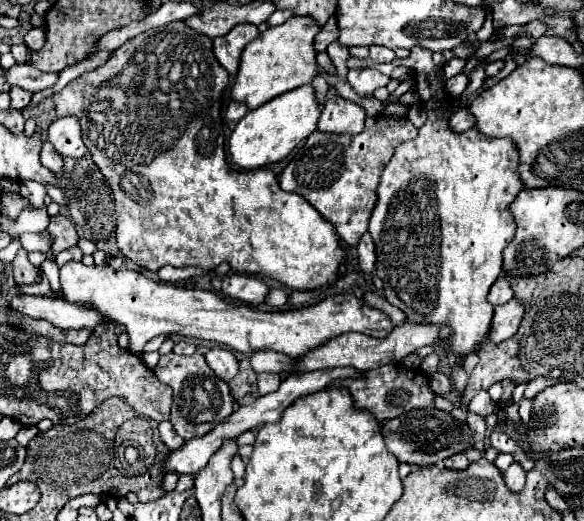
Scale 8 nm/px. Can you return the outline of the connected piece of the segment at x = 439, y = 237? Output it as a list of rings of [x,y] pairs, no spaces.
[[[412,49],[410,57],[406,57],[406,59],[395,58],[390,63],[376,63],[369,57],[366,59],[350,57],[347,61],[349,69],[375,68],[387,76],[397,66],[410,67],[416,73],[416,91],[420,95],[420,101],[428,107],[426,109],[428,119],[418,129],[418,137],[416,139],[398,145],[394,157],[390,159],[390,163],[382,171],[380,185],[378,185],[378,203],[374,207],[374,213],[372,213],[372,219],[370,219],[370,229],[368,229],[370,235],[372,235],[372,239],[374,239],[374,245],[376,245],[376,257],[378,257],[378,261],[376,261],[376,275],[384,281],[384,295],[386,295],[386,299],[394,307],[402,309],[406,313],[408,321],[414,321],[414,323],[436,323],[436,325],[448,323],[452,327],[454,333],[452,333],[450,339],[446,339],[440,345],[442,351],[450,351],[454,355],[468,355],[468,353],[472,353],[472,351],[478,349],[480,341],[490,331],[490,319],[492,319],[492,313],[494,313],[492,309],[494,307],[486,299],[488,297],[488,289],[498,279],[498,275],[502,271],[502,249],[508,245],[508,241],[512,241],[514,231],[516,231],[516,221],[514,221],[514,217],[512,217],[512,213],[510,213],[508,207],[516,199],[516,195],[524,189],[524,183],[518,177],[518,149],[516,149],[516,145],[514,145],[512,139],[490,139],[490,137],[482,135],[478,129],[470,129],[470,131],[464,131],[464,133],[456,133],[456,131],[450,129],[448,121],[450,121],[450,107],[452,107],[452,103],[450,103],[450,99],[442,99],[440,97],[440,95],[446,95],[446,93],[442,93],[444,91],[444,69],[438,67],[438,65],[434,65],[430,49]]]

